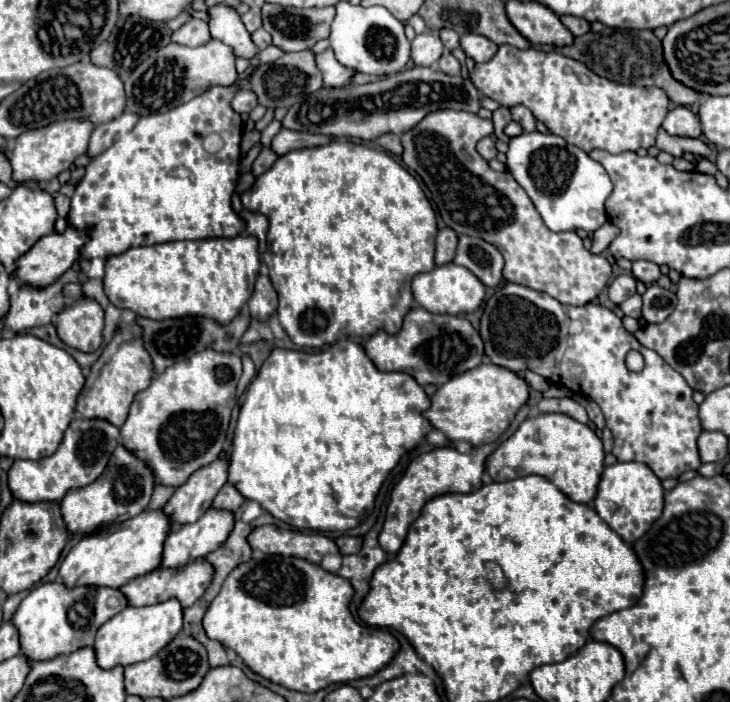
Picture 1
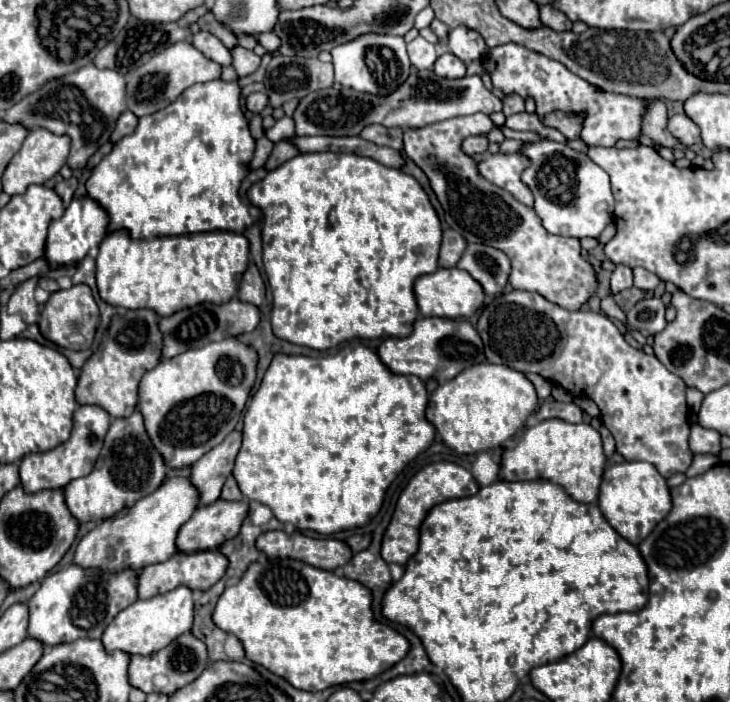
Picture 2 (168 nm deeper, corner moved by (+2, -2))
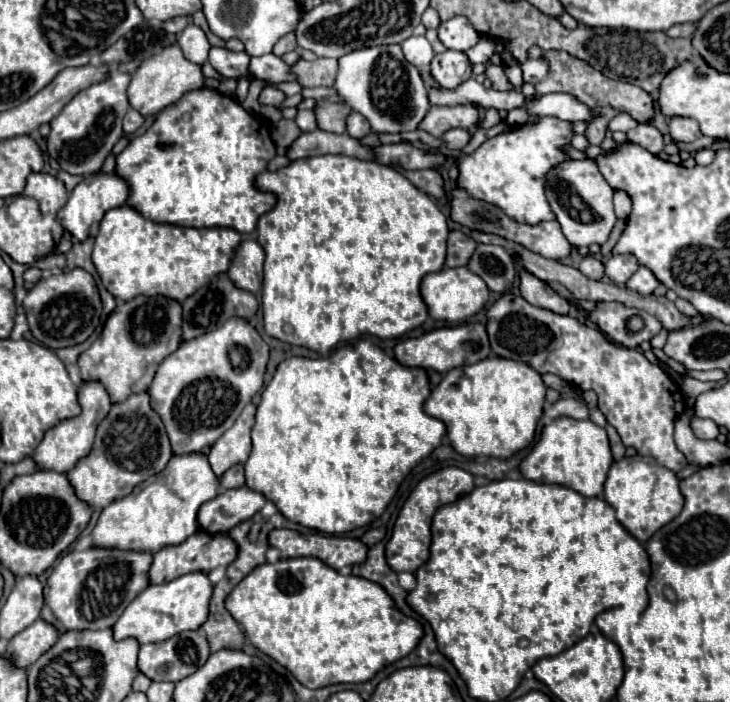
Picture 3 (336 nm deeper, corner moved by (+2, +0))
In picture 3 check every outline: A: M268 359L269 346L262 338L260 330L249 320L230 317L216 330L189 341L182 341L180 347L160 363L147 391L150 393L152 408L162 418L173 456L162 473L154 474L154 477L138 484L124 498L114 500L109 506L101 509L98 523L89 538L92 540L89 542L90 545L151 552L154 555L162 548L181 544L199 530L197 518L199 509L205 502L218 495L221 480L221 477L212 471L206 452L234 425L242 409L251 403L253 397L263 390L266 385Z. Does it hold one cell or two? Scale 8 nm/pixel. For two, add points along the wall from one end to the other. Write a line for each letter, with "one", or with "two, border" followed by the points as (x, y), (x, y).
A: two, border (205, 452), (200, 450), (173, 454)

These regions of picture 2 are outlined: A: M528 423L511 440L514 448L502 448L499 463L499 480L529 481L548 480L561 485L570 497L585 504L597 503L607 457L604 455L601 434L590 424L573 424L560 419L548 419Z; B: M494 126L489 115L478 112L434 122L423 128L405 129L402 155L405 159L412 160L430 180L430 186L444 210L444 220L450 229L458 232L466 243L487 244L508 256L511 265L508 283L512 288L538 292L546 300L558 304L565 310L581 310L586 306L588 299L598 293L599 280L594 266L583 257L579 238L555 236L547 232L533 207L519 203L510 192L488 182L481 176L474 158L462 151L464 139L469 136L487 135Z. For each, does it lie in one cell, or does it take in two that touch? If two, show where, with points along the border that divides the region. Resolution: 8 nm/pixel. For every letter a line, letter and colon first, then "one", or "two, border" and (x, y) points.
A: one
B: one

